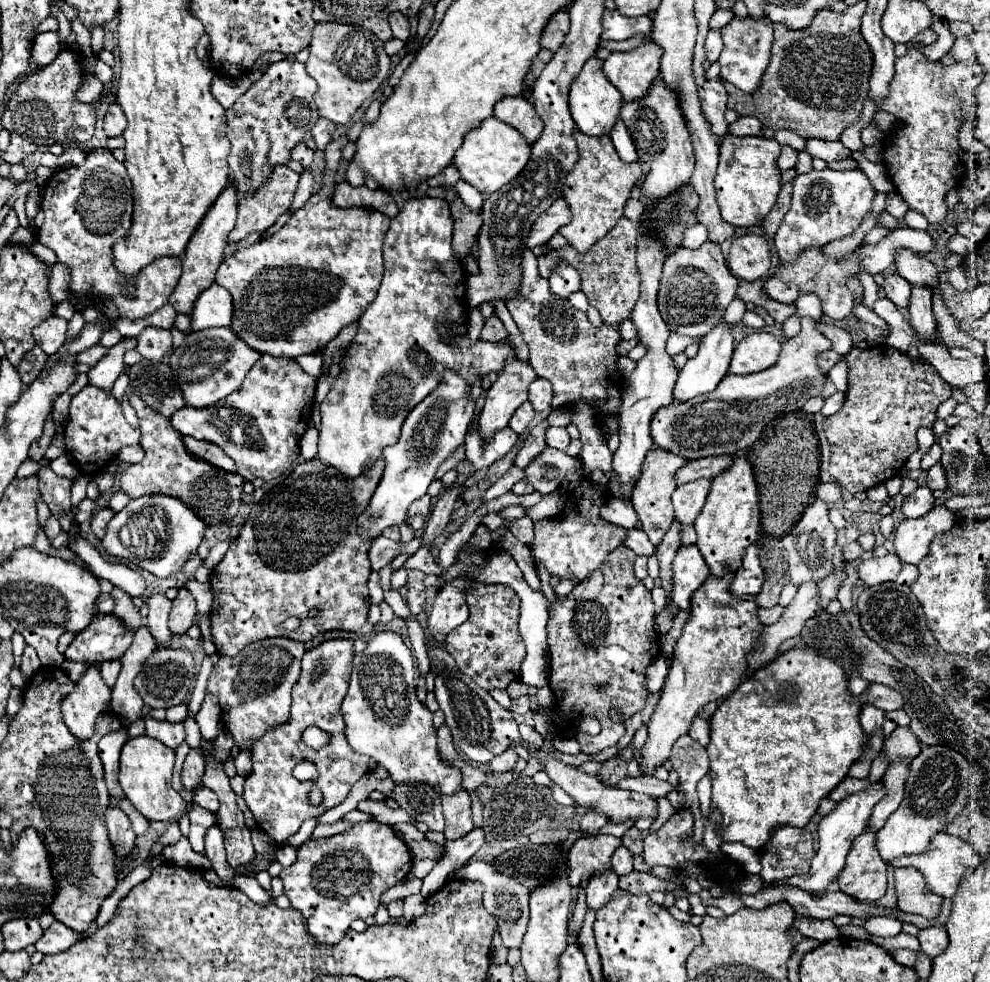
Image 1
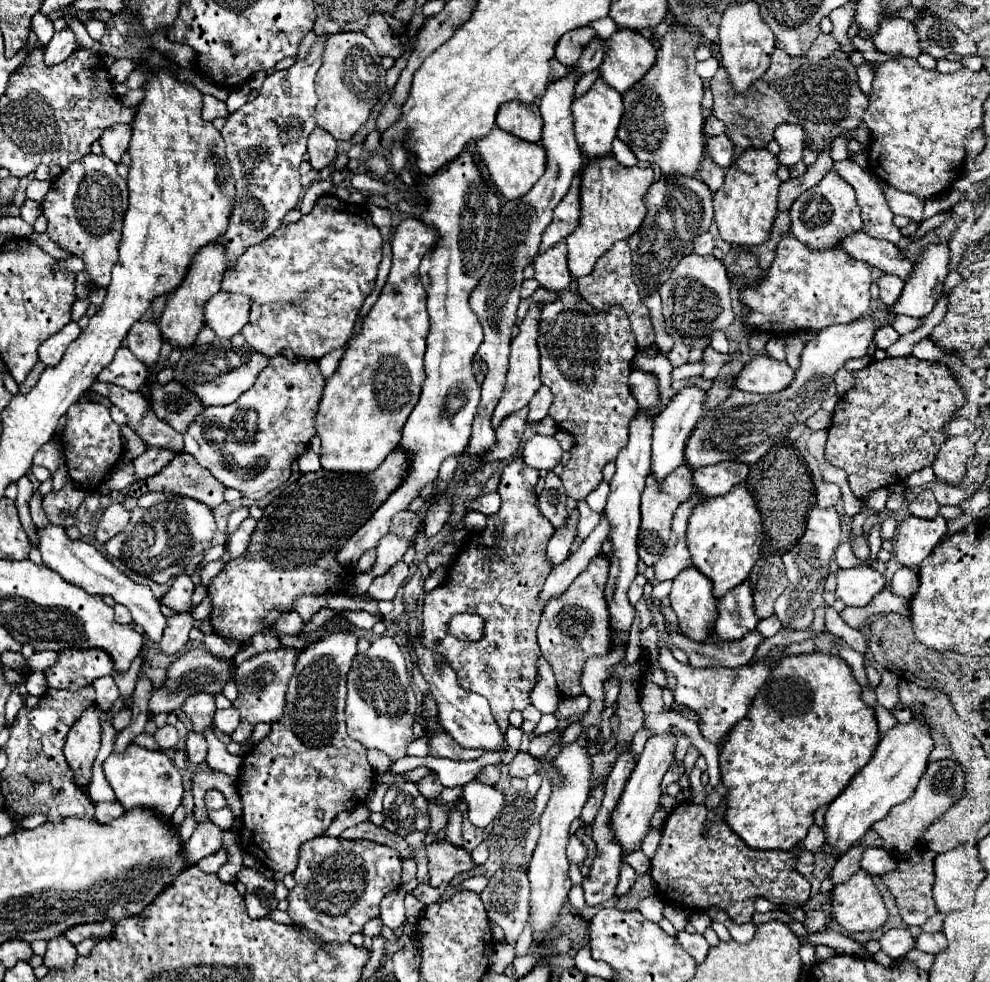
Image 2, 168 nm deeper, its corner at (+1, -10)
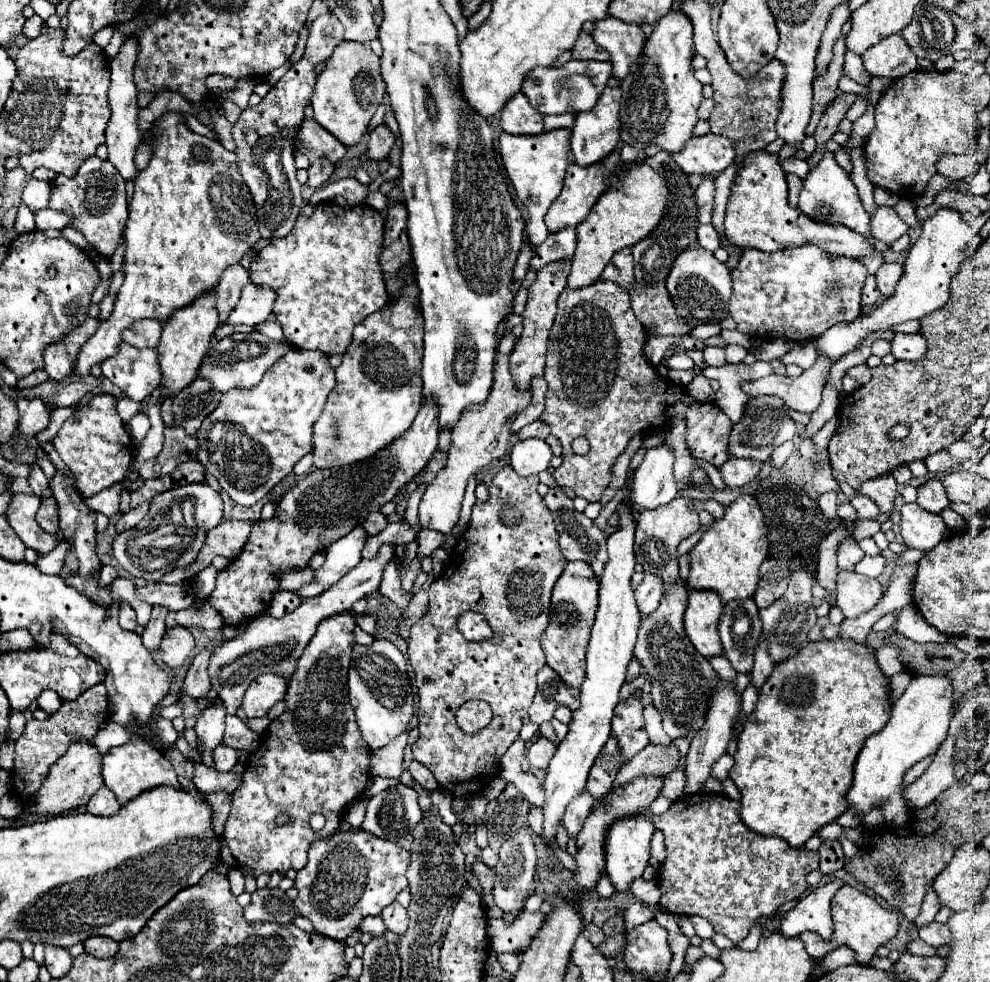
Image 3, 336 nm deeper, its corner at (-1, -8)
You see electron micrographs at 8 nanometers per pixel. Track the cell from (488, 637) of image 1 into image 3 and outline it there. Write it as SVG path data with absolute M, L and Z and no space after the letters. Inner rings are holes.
M503 466L497 476L493 478L491 486L489 486L489 492L491 492L491 500L489 502L477 502L473 506L473 514L471 514L471 522L469 522L469 528L465 530L465 534L457 540L457 544L453 546L451 554L449 554L449 560L447 560L447 568L443 572L441 578L433 580L433 584L429 586L429 610L427 614L417 620L411 628L411 636L409 636L409 648L407 648L407 654L409 654L409 662L415 670L415 680L417 680L417 692L419 692L419 740L413 744L413 756L415 760L419 760L421 764L425 764L437 778L439 786L449 790L451 794L455 796L469 796L473 792L461 792L461 784L465 784L465 788L469 790L469 786L473 786L475 782L469 782L469 780L477 780L477 784L489 784L495 774L499 772L499 760L501 756L507 752L507 748L519 738L519 730L523 726L523 718L527 716L527 710L537 694L537 672L545 666L545 654L541 650L541 644L539 644L539 638L543 634L543 630L547 628L549 624L549 600L551 600L551 590L553 590L553 584L559 580L559 576L563 574L565 566L567 566L567 560L563 558L561 550L559 550L559 534L555 530L555 524L553 524L553 518L551 518L551 512L547 510L545 502L543 502L543 496L539 496L537 492L537 484L539 484L539 476L519 476L511 466ZM467 610L473 610L473 612L481 612L491 630L493 630L493 638L487 640L487 642L467 642L459 630L457 630L457 618L467 612ZM467 700L485 700L491 710L493 710L493 720L487 728L479 730L479 734L473 734L473 736L467 736L459 730L459 726L455 726L455 710L467 702Z

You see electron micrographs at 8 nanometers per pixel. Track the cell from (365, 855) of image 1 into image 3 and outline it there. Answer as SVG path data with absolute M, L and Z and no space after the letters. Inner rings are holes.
M333 832L323 840L315 840L309 848L309 862L305 868L301 868L297 872L295 878L295 888L299 890L299 896L295 898L295 908L299 910L301 916L309 918L315 926L317 932L335 938L339 942L343 942L345 938L349 938L355 930L359 930L361 922L365 916L379 916L381 910L385 906L389 906L391 902L395 902L397 894L407 888L407 868L409 868L409 852L403 850L401 846L387 842L383 838L377 838L369 832Z

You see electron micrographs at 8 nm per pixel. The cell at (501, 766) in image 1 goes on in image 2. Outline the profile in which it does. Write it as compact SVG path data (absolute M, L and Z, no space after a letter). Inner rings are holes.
M519 752L519 754L515 756L515 760L507 766L507 770L509 770L511 776L527 778L527 776L531 776L531 774L537 772L537 758L531 756L529 752L523 752L523 754Z

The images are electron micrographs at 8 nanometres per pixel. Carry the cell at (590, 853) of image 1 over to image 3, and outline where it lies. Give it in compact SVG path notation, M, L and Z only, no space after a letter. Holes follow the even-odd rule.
M583 792L575 802L571 802L571 806L567 806L567 814L563 816L563 826L567 828L571 838L577 838L577 834L583 830L585 818L589 816L593 802L595 800L587 792Z

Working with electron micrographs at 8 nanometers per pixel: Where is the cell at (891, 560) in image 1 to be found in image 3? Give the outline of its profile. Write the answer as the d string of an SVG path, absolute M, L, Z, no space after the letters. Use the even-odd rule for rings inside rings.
M839 570L837 576L837 606L845 618L857 618L877 604L883 596L883 586L877 578L869 578L857 572Z

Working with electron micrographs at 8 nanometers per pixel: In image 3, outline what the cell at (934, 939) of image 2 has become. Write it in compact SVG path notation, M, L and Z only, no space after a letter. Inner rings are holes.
M931 922L931 924L923 926L923 928L919 928L919 938L937 948L937 946L943 946L943 944L951 942L951 932L949 932L949 928L945 924Z

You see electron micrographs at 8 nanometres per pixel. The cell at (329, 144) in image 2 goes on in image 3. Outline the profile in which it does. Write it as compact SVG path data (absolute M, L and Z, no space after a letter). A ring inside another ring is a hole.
M321 156L315 160L315 164L309 168L309 186L313 188L319 188L335 170L335 164L327 158L327 156Z

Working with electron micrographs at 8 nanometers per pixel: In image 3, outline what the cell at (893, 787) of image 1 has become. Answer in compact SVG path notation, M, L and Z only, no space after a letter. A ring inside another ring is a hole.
M833 878L825 886L819 886L805 898L801 898L801 902L781 918L779 932L791 938L799 936L805 930L811 930L817 932L823 940L831 940L831 898L841 886L845 886L845 882L841 878Z

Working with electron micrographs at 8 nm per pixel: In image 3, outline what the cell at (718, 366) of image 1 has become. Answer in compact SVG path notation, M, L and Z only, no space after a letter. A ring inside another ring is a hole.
M663 442L647 450L643 464L635 472L633 480L633 510L641 512L645 508L657 508L671 502L677 496L677 484L673 478L675 450Z

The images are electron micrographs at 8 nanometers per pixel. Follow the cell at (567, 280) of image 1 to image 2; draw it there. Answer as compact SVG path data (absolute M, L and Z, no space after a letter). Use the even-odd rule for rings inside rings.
M561 240L553 248L549 248L547 252L535 256L533 268L535 268L535 278L539 280L539 284L543 288L547 288L547 290L551 288L555 292L567 288L571 274L567 268L567 246L565 246L565 242Z

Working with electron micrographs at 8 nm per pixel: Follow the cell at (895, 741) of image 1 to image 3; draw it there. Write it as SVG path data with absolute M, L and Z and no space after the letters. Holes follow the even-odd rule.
M915 676L903 696L893 704L891 718L885 728L869 736L863 750L857 756L853 784L845 796L847 808L857 816L865 816L869 810L879 808L887 824L903 826L909 820L909 808L903 800L903 776L919 760L937 752L943 744L949 720L951 720L953 690L947 676Z

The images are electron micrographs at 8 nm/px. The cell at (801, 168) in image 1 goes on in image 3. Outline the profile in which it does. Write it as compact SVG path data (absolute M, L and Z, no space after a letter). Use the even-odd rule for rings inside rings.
M791 156L791 158L783 160L781 166L783 166L783 170L785 170L787 174L797 174L799 178L805 178L805 176L809 174L809 166L807 166L807 162L801 160L801 158L797 158L797 156Z

